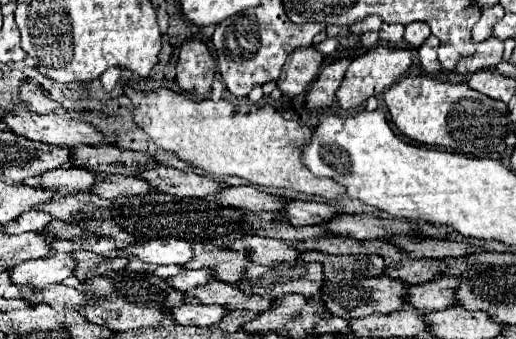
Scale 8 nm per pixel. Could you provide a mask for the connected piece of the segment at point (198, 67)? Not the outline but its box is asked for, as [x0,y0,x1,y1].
[176,40,214,94]

